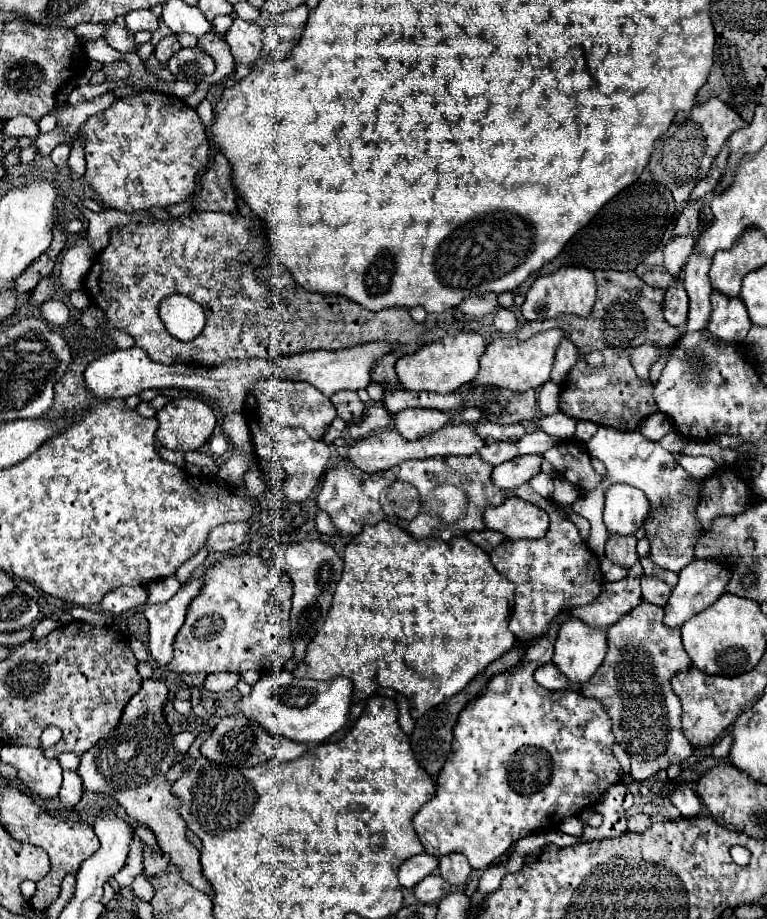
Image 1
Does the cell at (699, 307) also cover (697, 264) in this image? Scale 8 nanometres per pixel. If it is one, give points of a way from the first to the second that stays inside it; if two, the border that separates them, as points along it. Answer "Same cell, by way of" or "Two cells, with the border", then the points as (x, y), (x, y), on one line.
Same cell, by way of (701, 291), (690, 273)

